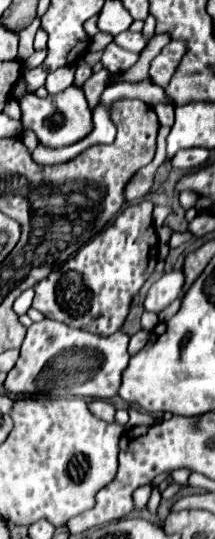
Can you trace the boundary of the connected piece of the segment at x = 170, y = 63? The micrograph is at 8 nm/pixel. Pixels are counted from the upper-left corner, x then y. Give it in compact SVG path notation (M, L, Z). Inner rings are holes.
M170 42L168 46L164 46L160 50L160 54L152 60L152 66L150 66L150 80L162 88L168 86L180 58L184 56L186 52L186 46L182 42Z

